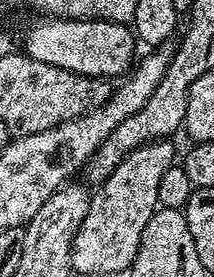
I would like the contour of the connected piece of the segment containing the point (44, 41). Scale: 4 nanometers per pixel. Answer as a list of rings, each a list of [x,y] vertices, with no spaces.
[[[37,18],[25,32],[23,51],[32,60],[47,62],[84,76],[121,78],[135,63],[133,44],[135,33],[129,24],[114,20],[67,20],[64,18]]]

